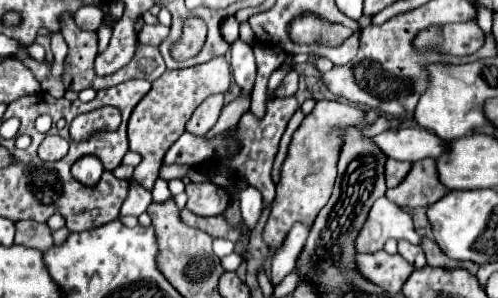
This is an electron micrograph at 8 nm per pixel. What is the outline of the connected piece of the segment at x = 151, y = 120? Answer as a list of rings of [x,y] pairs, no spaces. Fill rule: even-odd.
[[[225,55],[213,57],[207,63],[195,65],[191,69],[165,71],[159,79],[153,81],[151,91],[135,105],[129,119],[129,149],[141,153],[143,161],[135,167],[133,179],[145,189],[153,189],[155,179],[159,177],[161,159],[167,149],[185,133],[185,125],[193,115],[195,107],[213,93],[225,93],[231,83],[231,69]]]

